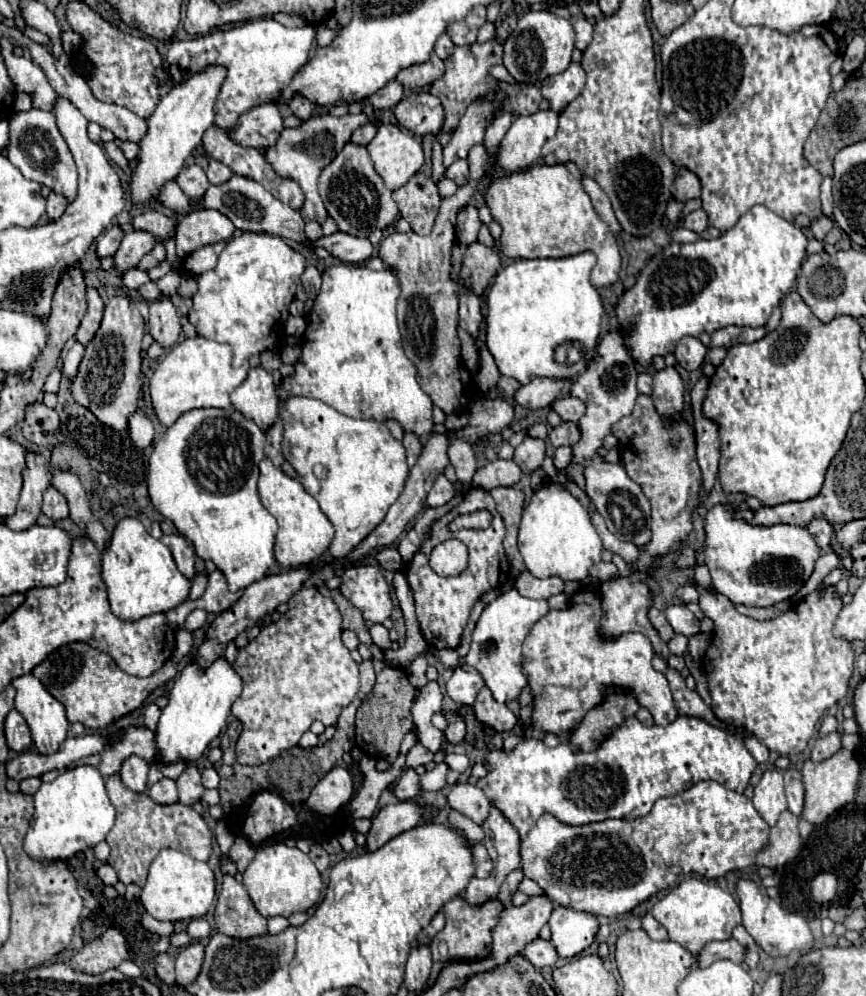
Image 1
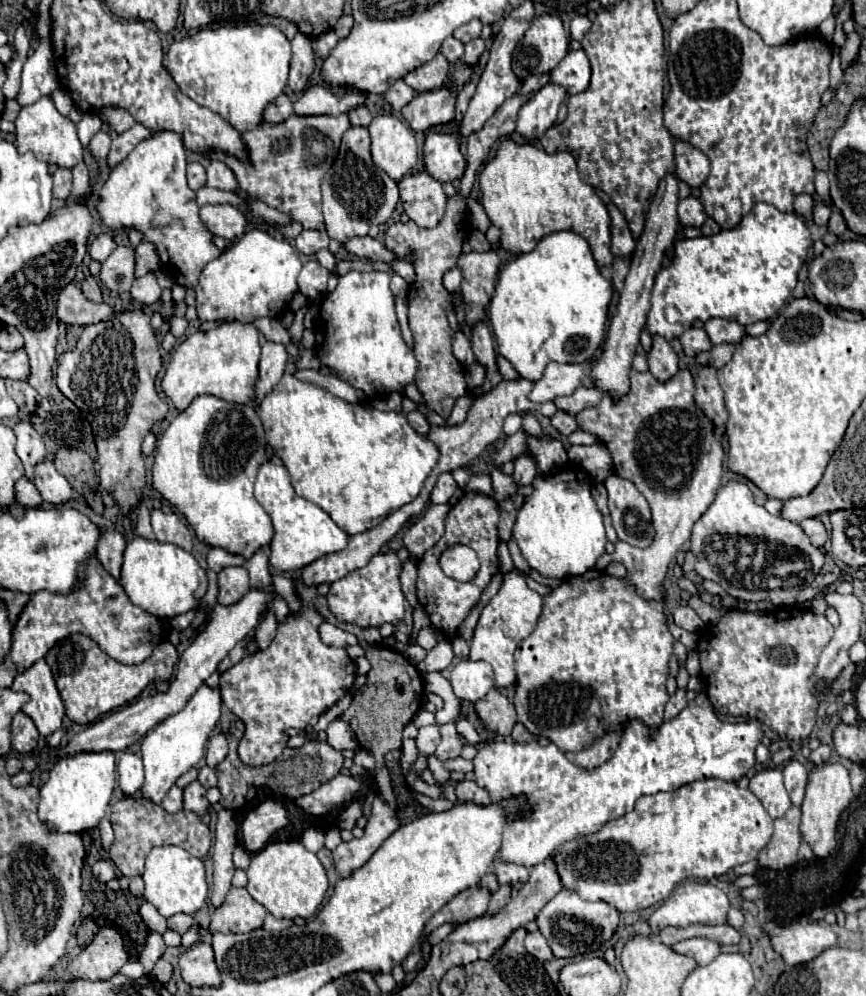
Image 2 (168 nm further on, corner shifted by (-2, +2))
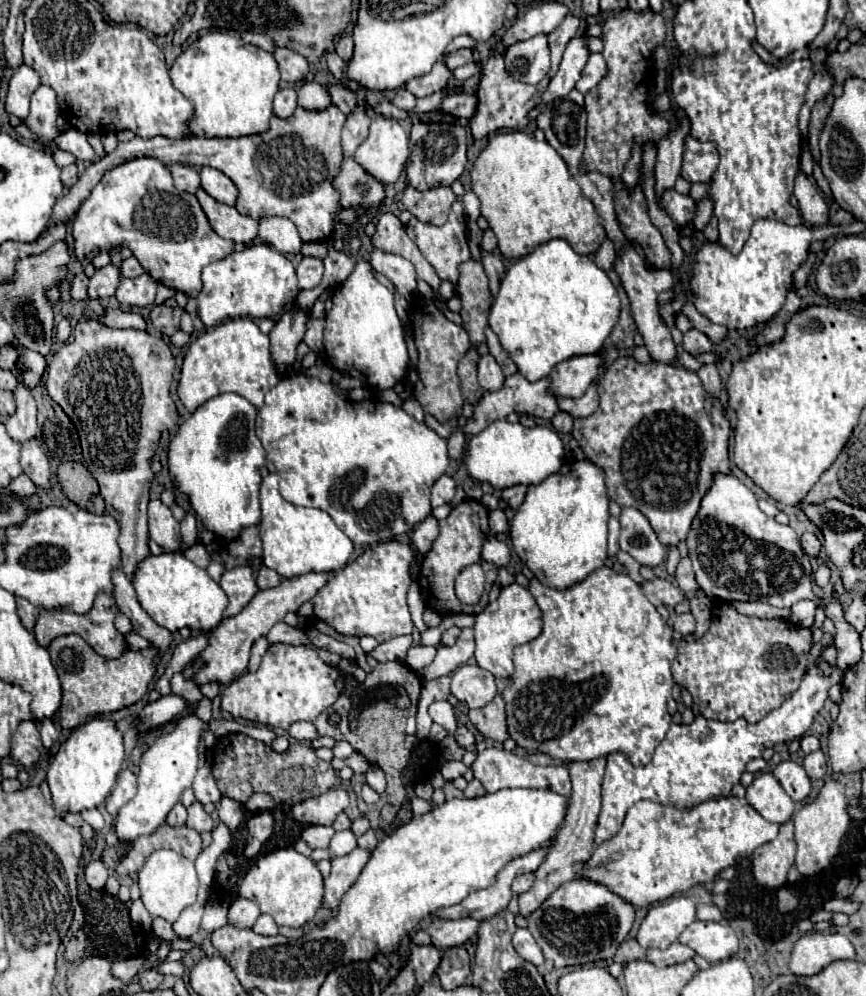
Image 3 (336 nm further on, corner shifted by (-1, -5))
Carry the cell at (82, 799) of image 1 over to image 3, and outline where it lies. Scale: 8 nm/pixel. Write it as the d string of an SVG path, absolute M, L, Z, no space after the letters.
M89 720L87 724L79 726L59 748L55 754L49 770L47 770L47 782L51 788L53 808L59 818L63 818L67 812L83 812L93 810L105 804L107 796L111 794L117 774L123 764L123 736L115 728L115 722L111 720Z

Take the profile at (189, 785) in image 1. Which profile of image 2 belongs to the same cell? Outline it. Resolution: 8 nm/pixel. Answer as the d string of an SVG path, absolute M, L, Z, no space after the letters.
M192 781L184 789L184 809L198 813L198 815L206 815L208 807L210 807L210 803L206 799L206 789L198 781Z

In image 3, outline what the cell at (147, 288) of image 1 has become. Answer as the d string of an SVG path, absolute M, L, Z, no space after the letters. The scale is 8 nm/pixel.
M141 274L133 280L123 278L121 288L117 290L115 296L125 306L145 308L155 302L155 290L157 290L157 280L153 280L149 274Z

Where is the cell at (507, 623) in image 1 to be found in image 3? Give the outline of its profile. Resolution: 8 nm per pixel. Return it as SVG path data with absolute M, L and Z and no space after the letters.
M519 584L505 586L495 602L491 602L475 620L475 660L477 666L489 670L495 678L509 678L513 674L513 648L527 644L541 634L541 612L531 592Z

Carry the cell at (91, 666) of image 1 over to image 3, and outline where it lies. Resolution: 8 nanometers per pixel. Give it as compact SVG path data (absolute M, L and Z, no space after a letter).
M77 634L61 636L49 646L51 662L59 674L63 686L63 702L59 708L59 724L63 728L77 728L89 716L109 714L121 708L127 708L143 698L147 686L159 666L157 650L127 650L117 660L105 660Z

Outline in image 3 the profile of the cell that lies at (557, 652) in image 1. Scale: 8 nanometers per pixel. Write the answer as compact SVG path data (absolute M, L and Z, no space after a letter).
M599 568L593 574L589 574L583 582L577 582L577 584L565 588L565 590L543 586L537 578L533 578L531 584L529 584L529 592L533 594L537 606L541 608L541 614L543 614L543 632L535 640L527 642L523 646L517 646L515 652L513 652L515 672L513 672L513 676L509 676L507 688L503 690L503 700L507 704L509 736L519 746L523 746L523 748L527 748L531 752L539 750L539 752L549 754L551 758L557 758L557 760L569 760L569 762L593 760L593 758L599 758L599 756L607 756L609 752L621 750L621 752L625 752L629 756L629 760L633 764L637 764L637 766L649 764L649 760L653 758L655 748L665 738L665 732L669 730L669 724L671 724L671 714L667 712L667 700L669 700L671 688L673 688L671 664L673 664L673 660L679 654L677 648L675 648L675 644L673 644L673 628L667 626L667 622L659 616L659 612L647 600L647 596L643 594L643 590L629 576L617 574L611 568Z

